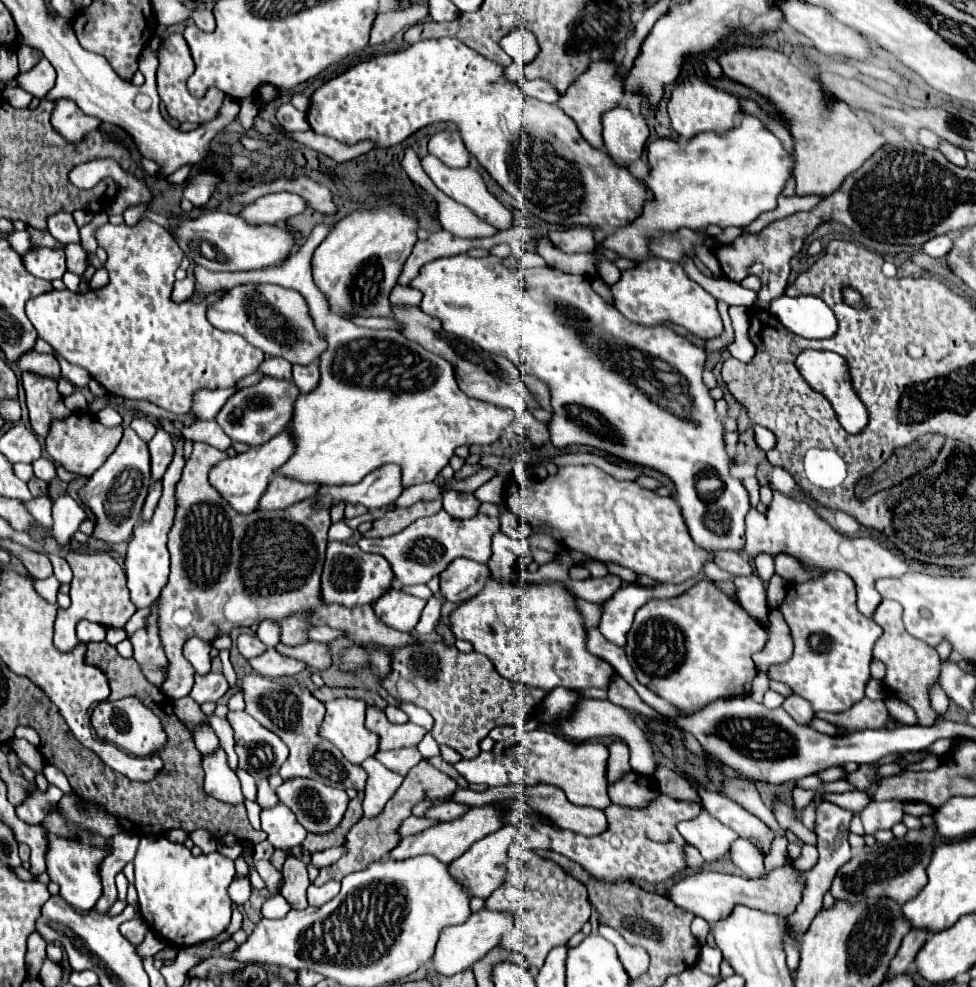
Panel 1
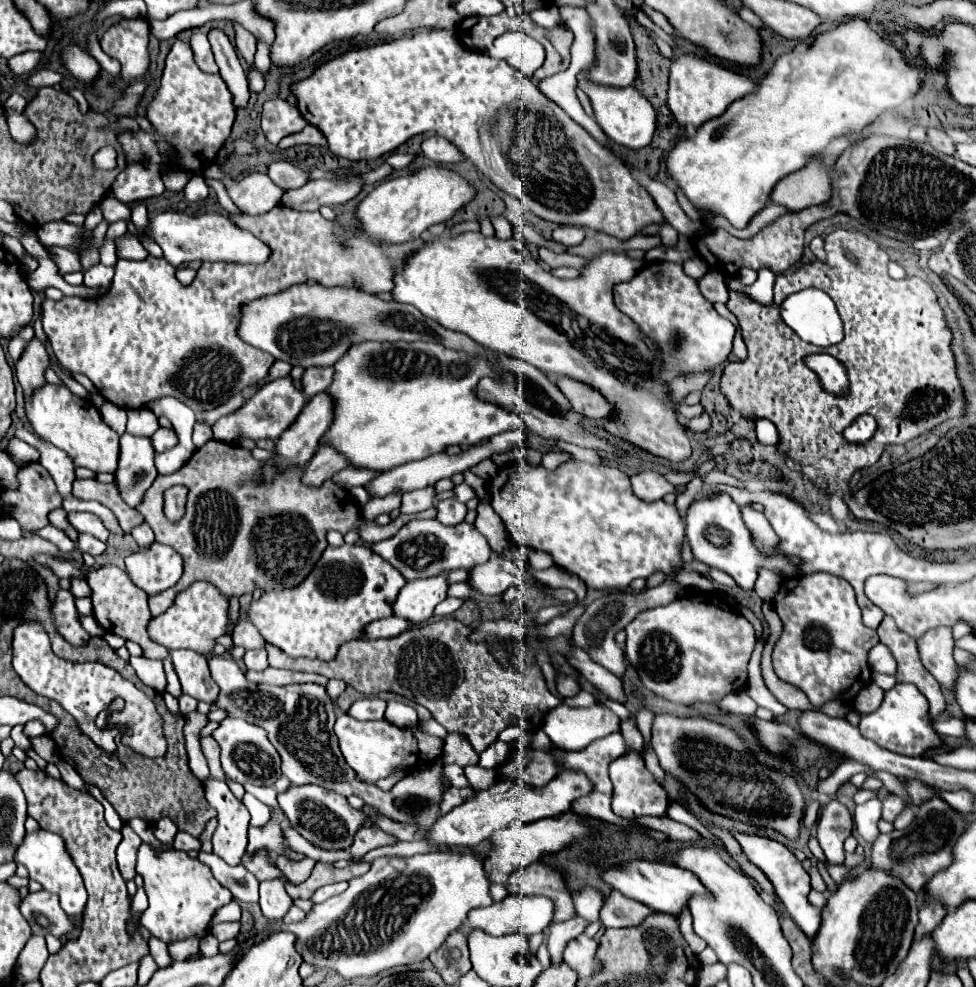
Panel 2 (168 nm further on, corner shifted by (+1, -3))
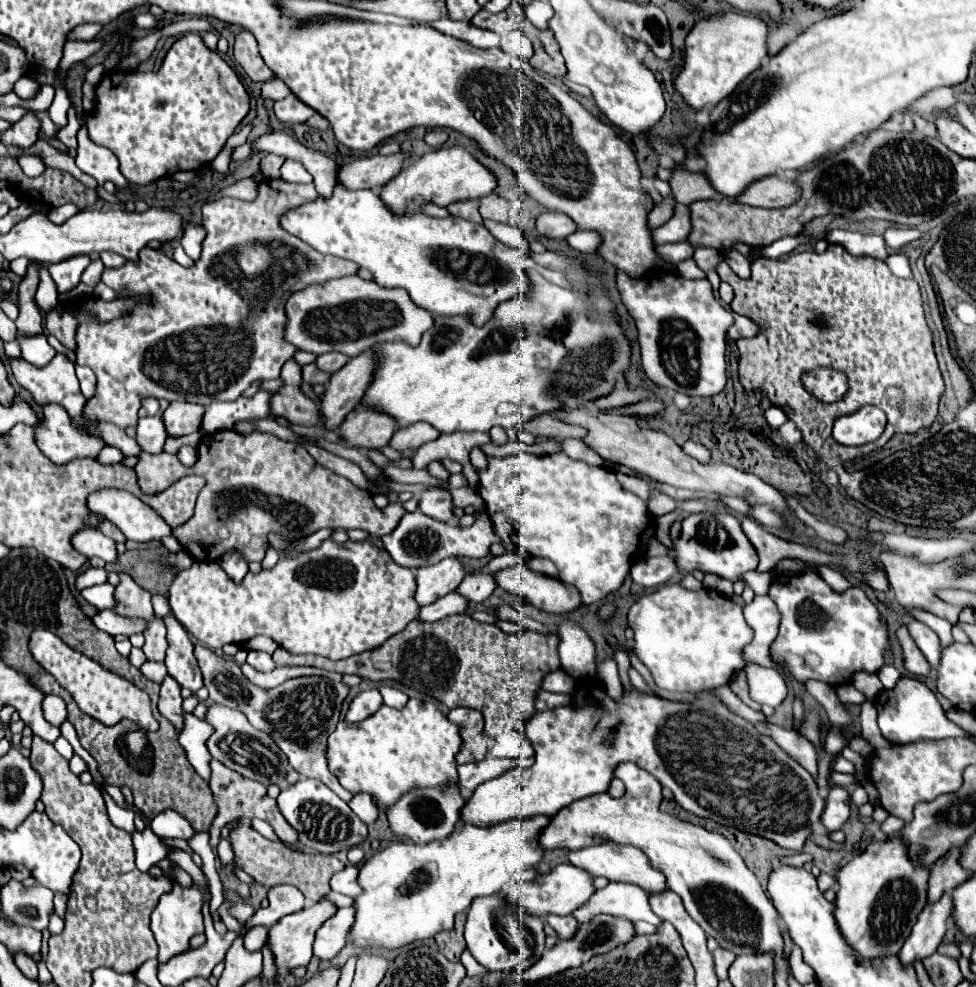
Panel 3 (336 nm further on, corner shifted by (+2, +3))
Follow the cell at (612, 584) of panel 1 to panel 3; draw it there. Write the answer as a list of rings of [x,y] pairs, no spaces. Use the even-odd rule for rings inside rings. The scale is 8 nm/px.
[[[523,563],[497,571],[495,583],[499,589],[525,597],[537,609],[549,613],[569,613],[581,605],[581,595],[575,587],[559,581],[557,577],[539,575]]]

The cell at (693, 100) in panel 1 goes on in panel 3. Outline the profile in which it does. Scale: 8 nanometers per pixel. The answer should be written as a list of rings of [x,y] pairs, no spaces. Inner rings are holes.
[[[731,11],[699,21],[685,39],[685,63],[681,73],[675,77],[675,89],[681,93],[683,101],[691,109],[699,111],[707,105],[717,105],[721,99],[731,95],[749,73],[761,67],[761,61],[767,55],[765,37],[767,25],[759,17]]]

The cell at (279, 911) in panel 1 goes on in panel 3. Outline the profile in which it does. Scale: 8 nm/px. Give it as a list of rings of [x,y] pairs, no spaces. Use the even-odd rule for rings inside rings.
[[[353,907],[339,909],[333,919],[327,919],[323,927],[319,927],[319,933],[315,935],[313,943],[313,955],[319,961],[331,961],[347,943],[347,933],[353,923]]]

